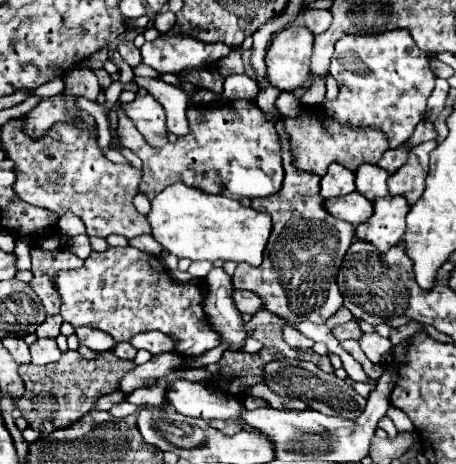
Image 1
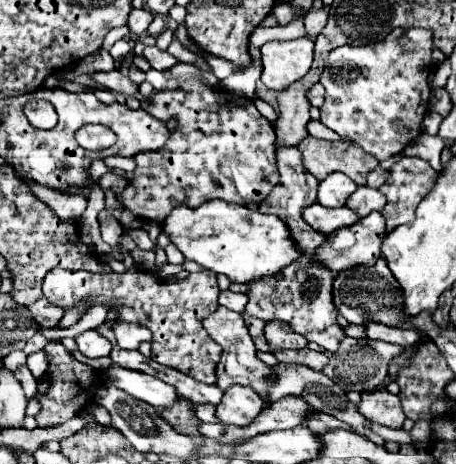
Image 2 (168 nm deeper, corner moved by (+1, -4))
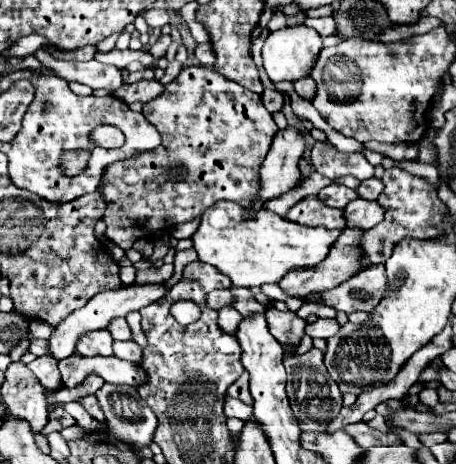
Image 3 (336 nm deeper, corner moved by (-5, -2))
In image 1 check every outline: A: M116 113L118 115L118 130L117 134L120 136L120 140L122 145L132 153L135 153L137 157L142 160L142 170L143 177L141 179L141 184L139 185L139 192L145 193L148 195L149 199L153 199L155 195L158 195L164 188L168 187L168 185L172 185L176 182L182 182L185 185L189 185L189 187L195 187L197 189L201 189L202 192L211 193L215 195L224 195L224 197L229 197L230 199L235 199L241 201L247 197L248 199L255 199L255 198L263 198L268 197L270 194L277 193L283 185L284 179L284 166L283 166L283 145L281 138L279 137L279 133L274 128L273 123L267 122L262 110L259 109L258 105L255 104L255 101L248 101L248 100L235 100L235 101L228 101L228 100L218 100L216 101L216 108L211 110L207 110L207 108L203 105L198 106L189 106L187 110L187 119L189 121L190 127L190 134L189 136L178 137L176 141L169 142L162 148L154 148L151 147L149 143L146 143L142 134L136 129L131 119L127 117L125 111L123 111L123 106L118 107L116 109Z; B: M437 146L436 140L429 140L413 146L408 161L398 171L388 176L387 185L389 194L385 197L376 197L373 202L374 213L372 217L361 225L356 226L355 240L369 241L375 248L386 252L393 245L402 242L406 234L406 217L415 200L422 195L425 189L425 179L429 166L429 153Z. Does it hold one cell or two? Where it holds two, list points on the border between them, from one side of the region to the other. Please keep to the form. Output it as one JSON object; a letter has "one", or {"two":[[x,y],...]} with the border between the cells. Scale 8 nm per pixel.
{"A":"one","B":{"two":[[389,194],[400,194],[411,205]]}}

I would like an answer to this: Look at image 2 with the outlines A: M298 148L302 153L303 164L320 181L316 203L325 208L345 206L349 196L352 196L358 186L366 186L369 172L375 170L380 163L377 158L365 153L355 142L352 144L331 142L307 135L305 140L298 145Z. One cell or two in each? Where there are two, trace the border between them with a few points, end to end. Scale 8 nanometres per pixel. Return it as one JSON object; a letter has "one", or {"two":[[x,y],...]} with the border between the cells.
{"A":{"two":[[320,182],[331,172],[337,171],[345,174],[358,185]]}}

